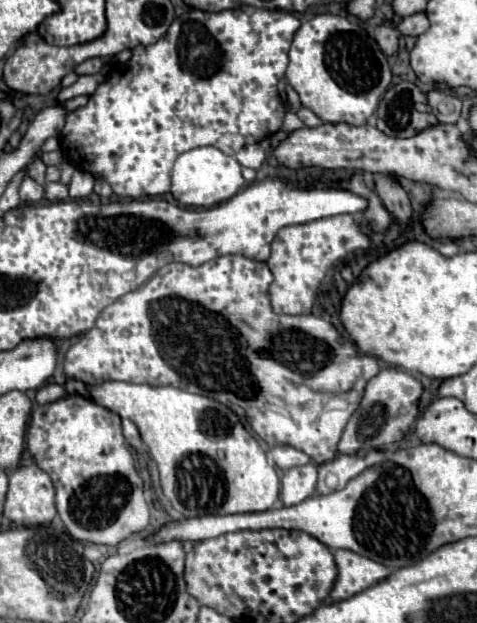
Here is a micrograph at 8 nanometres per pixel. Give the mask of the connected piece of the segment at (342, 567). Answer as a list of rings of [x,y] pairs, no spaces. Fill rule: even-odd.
[[[335,551],[333,557],[337,565],[337,581],[325,603],[345,601],[391,573],[391,569],[387,569],[385,565],[365,559],[363,555],[357,555],[353,551]]]

